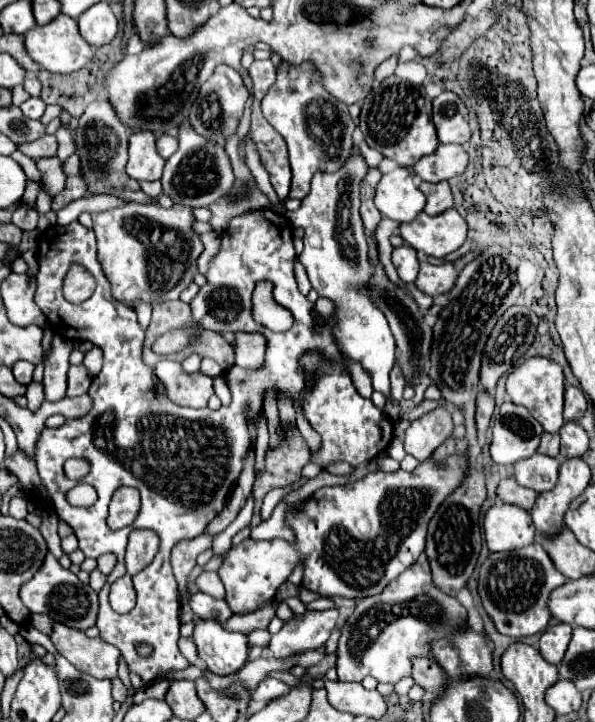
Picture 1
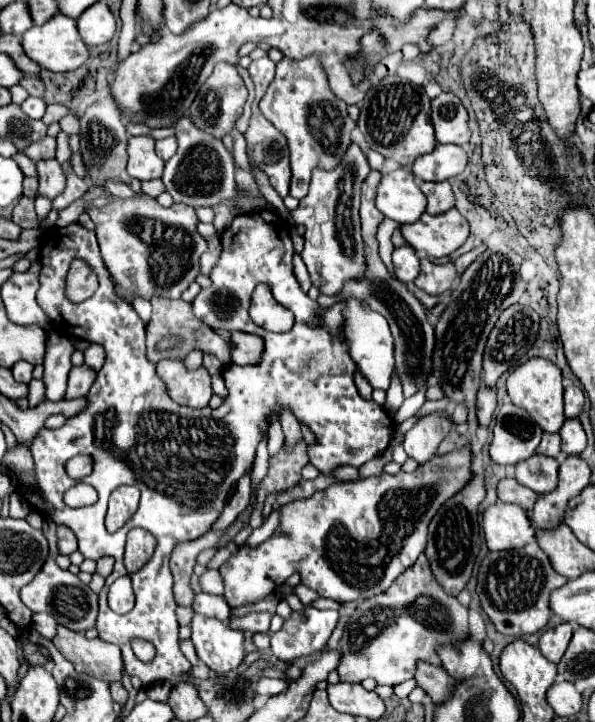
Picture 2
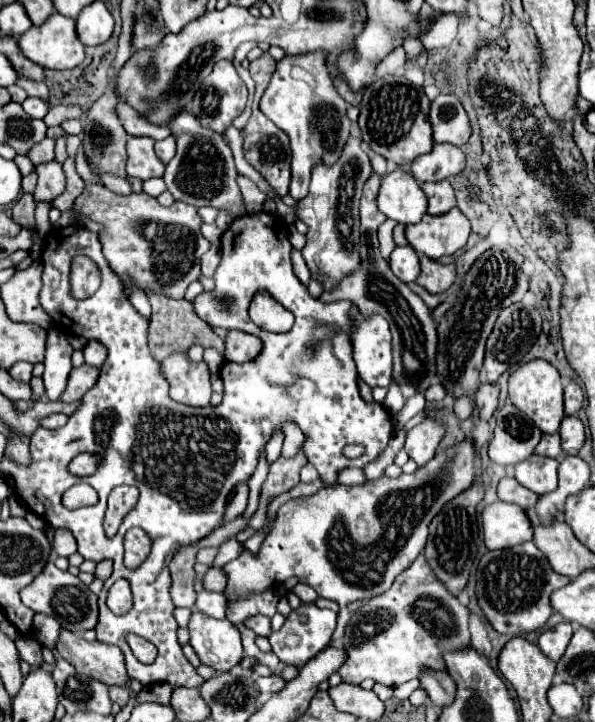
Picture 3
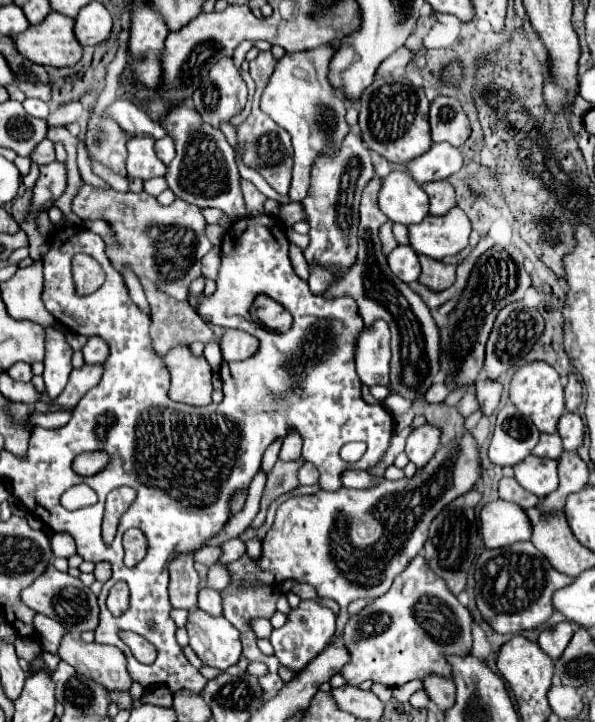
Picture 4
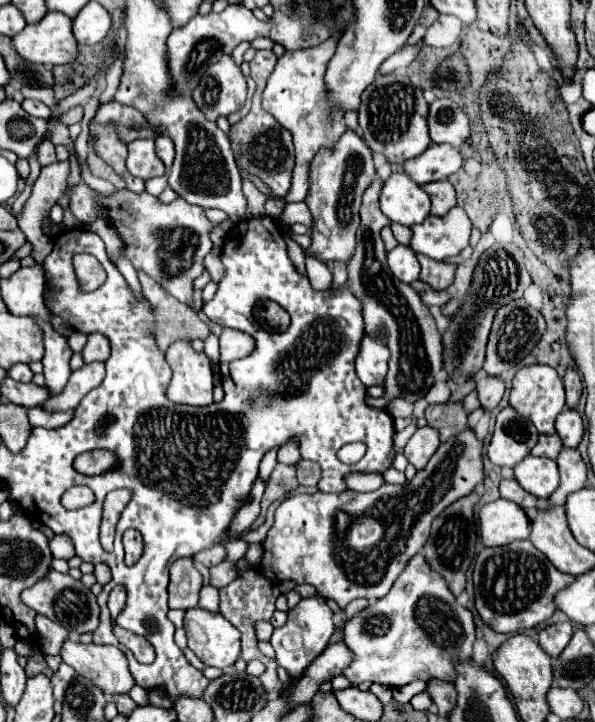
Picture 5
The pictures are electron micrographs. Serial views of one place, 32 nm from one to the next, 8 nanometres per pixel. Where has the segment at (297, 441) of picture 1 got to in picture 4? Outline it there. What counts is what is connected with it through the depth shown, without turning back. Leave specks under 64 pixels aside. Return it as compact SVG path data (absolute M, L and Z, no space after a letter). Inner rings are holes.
M302 458L296 460L296 462L282 462L278 460L272 468L272 472L268 474L268 480L266 480L266 488L264 488L264 496L262 496L262 502L260 502L260 512L258 516L254 518L252 522L252 528L258 528L264 524L264 518L266 518L266 510L268 506L282 494L286 492L292 492L298 488L298 468L300 468L300 462L304 462Z

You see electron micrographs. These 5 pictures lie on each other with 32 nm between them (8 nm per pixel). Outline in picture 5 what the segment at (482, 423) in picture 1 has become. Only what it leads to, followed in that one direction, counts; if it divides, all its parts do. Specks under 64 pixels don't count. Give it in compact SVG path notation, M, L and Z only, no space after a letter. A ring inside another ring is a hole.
M482 376L478 378L476 382L476 390L478 390L478 396L480 396L480 402L486 410L494 410L498 406L498 402L502 400L504 396L504 390L506 390L506 384L504 384L504 378L502 376Z

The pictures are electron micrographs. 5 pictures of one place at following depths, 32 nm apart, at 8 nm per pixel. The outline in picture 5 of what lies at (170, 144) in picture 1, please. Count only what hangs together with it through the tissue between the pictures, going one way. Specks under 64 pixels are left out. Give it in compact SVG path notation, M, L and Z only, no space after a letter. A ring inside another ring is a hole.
M158 136L156 138L156 154L164 162L164 166L170 168L172 160L174 160L174 144L172 144L172 140L168 140L166 136Z

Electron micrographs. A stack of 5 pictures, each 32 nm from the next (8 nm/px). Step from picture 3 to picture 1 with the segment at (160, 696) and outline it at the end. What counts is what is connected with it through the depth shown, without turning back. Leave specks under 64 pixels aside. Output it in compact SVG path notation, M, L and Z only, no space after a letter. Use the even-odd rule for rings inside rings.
M155 680L153 684L147 685L136 692L136 704L149 698L164 700L169 686L170 681L168 680Z

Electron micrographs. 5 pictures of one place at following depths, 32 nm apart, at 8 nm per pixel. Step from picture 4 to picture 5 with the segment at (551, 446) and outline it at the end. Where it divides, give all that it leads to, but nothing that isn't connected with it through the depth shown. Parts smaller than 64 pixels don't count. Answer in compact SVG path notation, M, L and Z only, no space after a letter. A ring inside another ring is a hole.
M540 434L538 438L538 444L532 448L532 456L546 456L546 458L556 458L558 452L562 450L562 440L558 434L552 434L552 436L546 436L546 434Z

